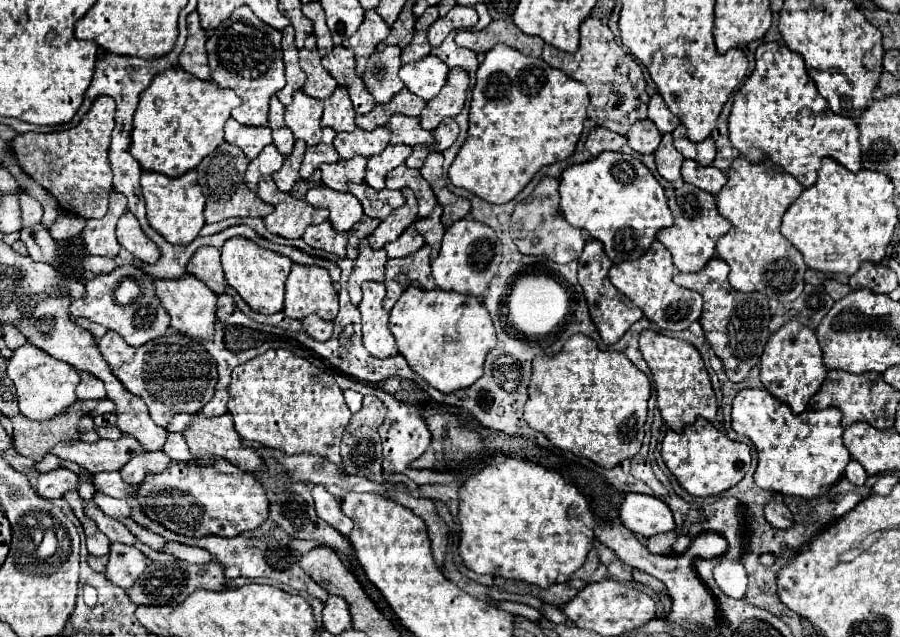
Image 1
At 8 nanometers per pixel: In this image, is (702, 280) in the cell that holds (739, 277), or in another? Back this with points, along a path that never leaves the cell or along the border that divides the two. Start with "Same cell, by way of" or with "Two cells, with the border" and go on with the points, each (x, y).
Two cells, with the border (714, 256), (723, 259), (729, 265), (729, 283), (736, 292), (744, 294), (759, 292), (767, 296), (771, 302)

